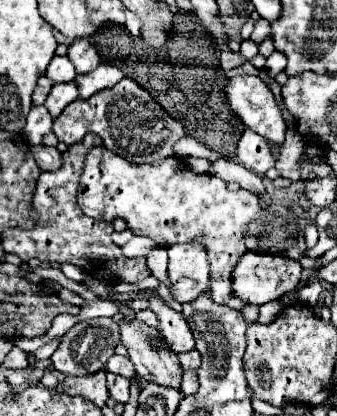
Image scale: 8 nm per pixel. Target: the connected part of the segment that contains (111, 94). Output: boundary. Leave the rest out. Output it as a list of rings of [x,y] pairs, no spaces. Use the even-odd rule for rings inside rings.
[[[123,78],[115,88],[101,90],[87,100],[71,102],[59,118],[53,122],[53,132],[57,134],[59,142],[71,146],[81,142],[85,134],[93,132],[101,136],[105,148],[117,152],[129,162],[135,164],[153,164],[157,160],[165,160],[173,154],[173,144],[185,136],[181,122],[173,120],[157,102],[155,98],[143,90],[131,78]]]

